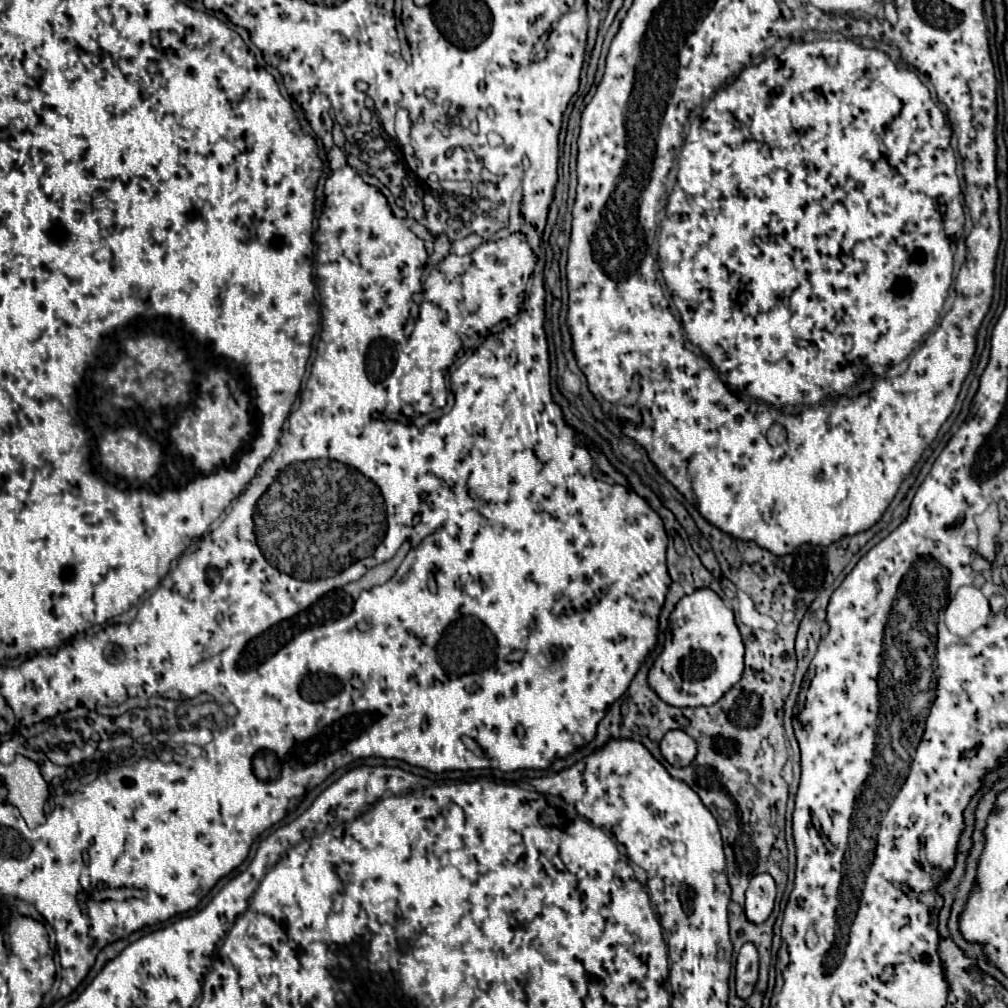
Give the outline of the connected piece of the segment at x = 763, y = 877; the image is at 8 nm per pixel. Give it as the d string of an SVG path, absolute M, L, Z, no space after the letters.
M759 874L749 882L745 892L745 914L751 922L759 924L769 918L773 912L777 892L775 880L771 874Z

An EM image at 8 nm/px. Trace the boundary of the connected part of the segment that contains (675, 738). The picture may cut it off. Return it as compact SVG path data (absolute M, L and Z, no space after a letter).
M669 730L661 740L661 754L671 766L683 768L695 760L697 744L683 730Z

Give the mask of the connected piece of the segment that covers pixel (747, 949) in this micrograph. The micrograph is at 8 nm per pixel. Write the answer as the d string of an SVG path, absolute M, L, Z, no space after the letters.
M745 943L741 946L735 970L736 994L739 998L749 998L759 974L759 954L752 943Z

